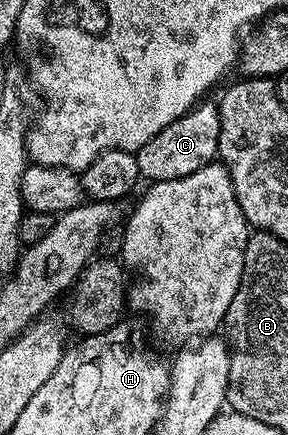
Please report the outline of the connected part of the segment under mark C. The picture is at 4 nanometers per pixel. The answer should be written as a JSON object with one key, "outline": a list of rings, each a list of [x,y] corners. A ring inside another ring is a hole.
{"outline":[[[197,104],[187,113],[183,113],[174,123],[162,127],[162,131],[158,131],[158,135],[154,135],[150,143],[136,150],[138,171],[145,182],[155,183],[182,179],[186,175],[194,175],[194,171],[213,164],[217,160],[220,152],[218,147],[220,110],[215,104],[204,104]]]}

